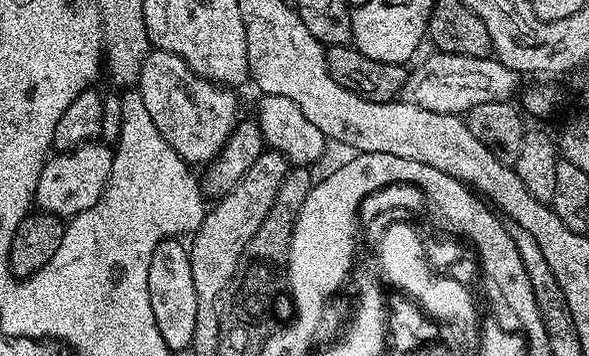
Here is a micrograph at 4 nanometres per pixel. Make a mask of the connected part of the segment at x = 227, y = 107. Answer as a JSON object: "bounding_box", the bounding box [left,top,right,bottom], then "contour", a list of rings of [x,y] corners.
{"bounding_box":[135,50,239,165],"contour":[[[150,50],[141,63],[135,90],[143,97],[143,105],[147,105],[147,113],[151,113],[151,121],[155,121],[155,129],[159,129],[163,141],[189,165],[208,165],[239,122],[237,99],[233,96],[236,94],[219,83],[201,79],[170,51]]]}

